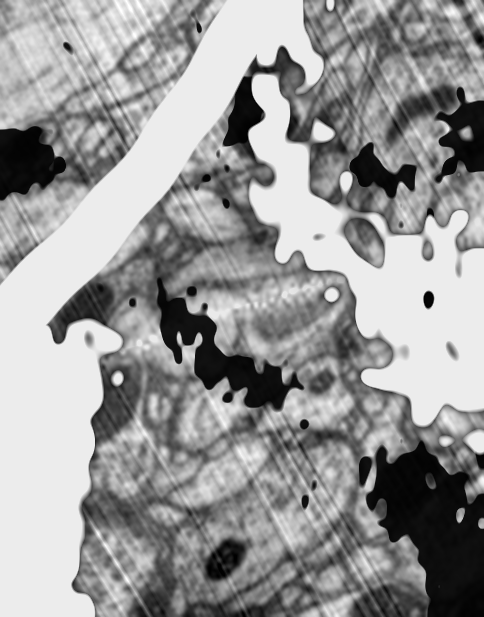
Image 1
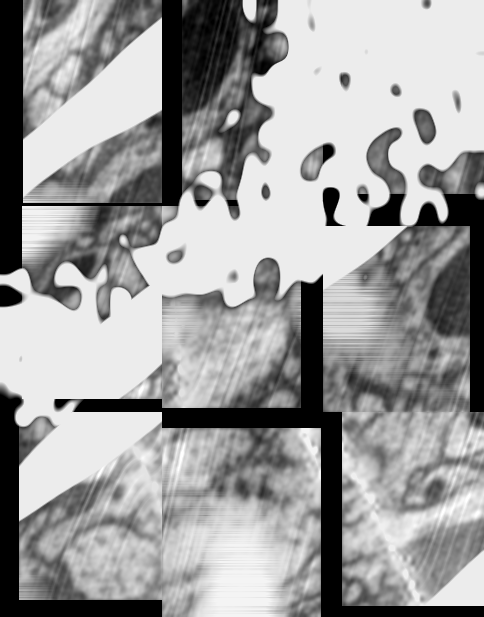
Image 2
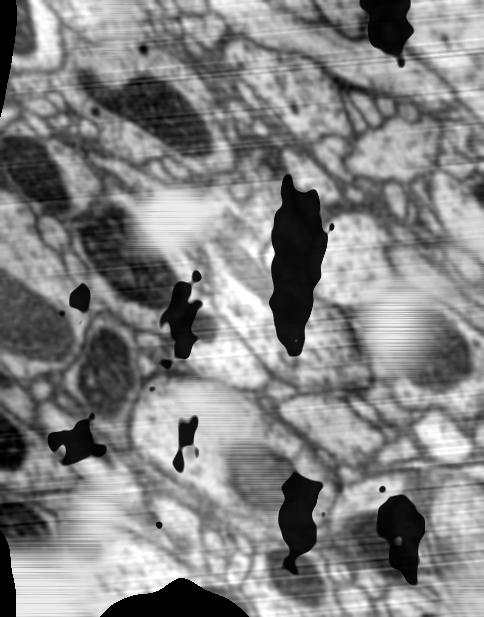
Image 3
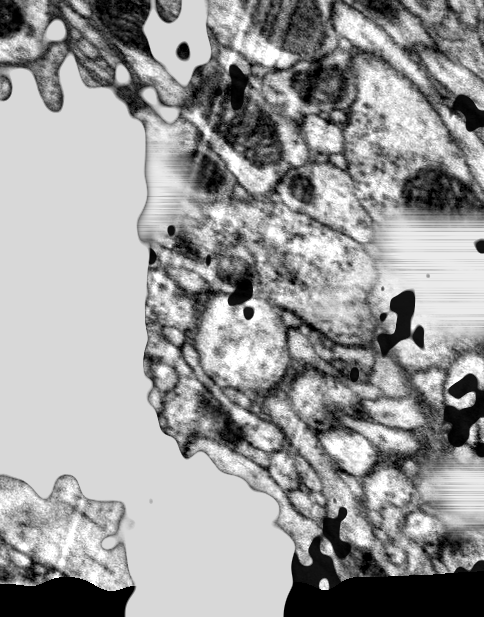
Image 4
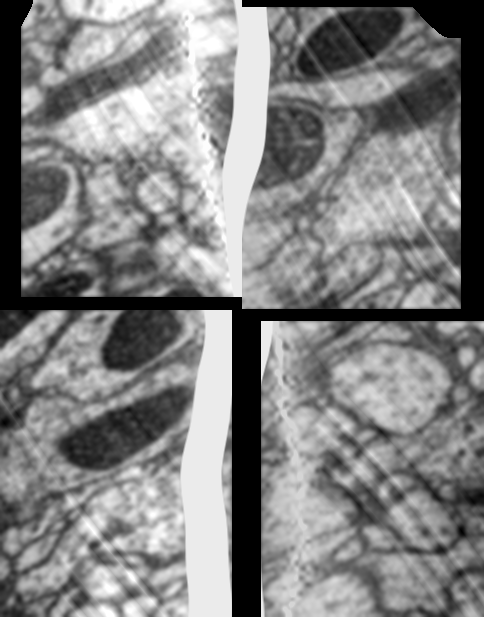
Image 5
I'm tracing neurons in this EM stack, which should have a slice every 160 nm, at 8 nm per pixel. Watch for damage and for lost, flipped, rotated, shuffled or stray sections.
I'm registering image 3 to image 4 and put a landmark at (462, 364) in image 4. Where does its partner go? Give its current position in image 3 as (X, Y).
(406, 481)

